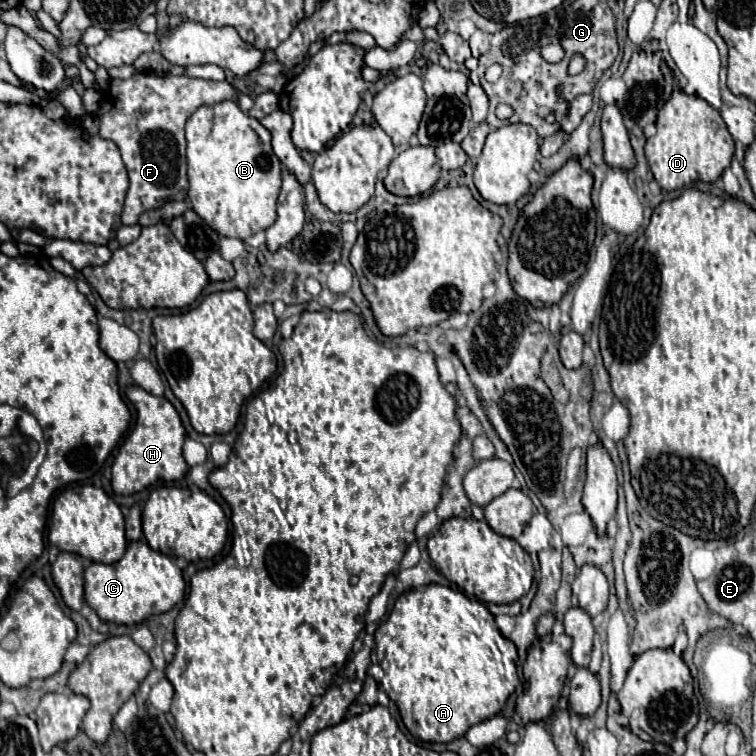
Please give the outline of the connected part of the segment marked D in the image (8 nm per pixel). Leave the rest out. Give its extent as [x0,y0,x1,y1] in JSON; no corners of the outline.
[645,91,735,191]

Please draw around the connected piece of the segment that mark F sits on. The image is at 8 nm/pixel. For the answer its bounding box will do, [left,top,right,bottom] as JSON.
[95,73,237,225]

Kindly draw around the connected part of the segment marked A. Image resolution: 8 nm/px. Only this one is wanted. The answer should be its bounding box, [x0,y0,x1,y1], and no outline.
[375,583,520,743]

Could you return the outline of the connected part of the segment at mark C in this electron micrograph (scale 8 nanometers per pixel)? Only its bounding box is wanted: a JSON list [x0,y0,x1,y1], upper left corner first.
[85,541,185,623]

